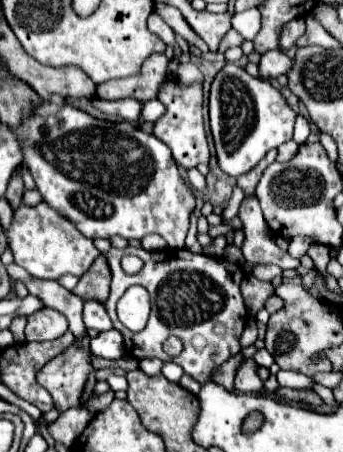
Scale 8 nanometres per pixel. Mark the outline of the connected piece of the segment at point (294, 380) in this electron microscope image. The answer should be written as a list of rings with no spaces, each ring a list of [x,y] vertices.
[[[280,370],[276,377],[281,387],[311,389],[314,384],[311,377],[293,371]]]

